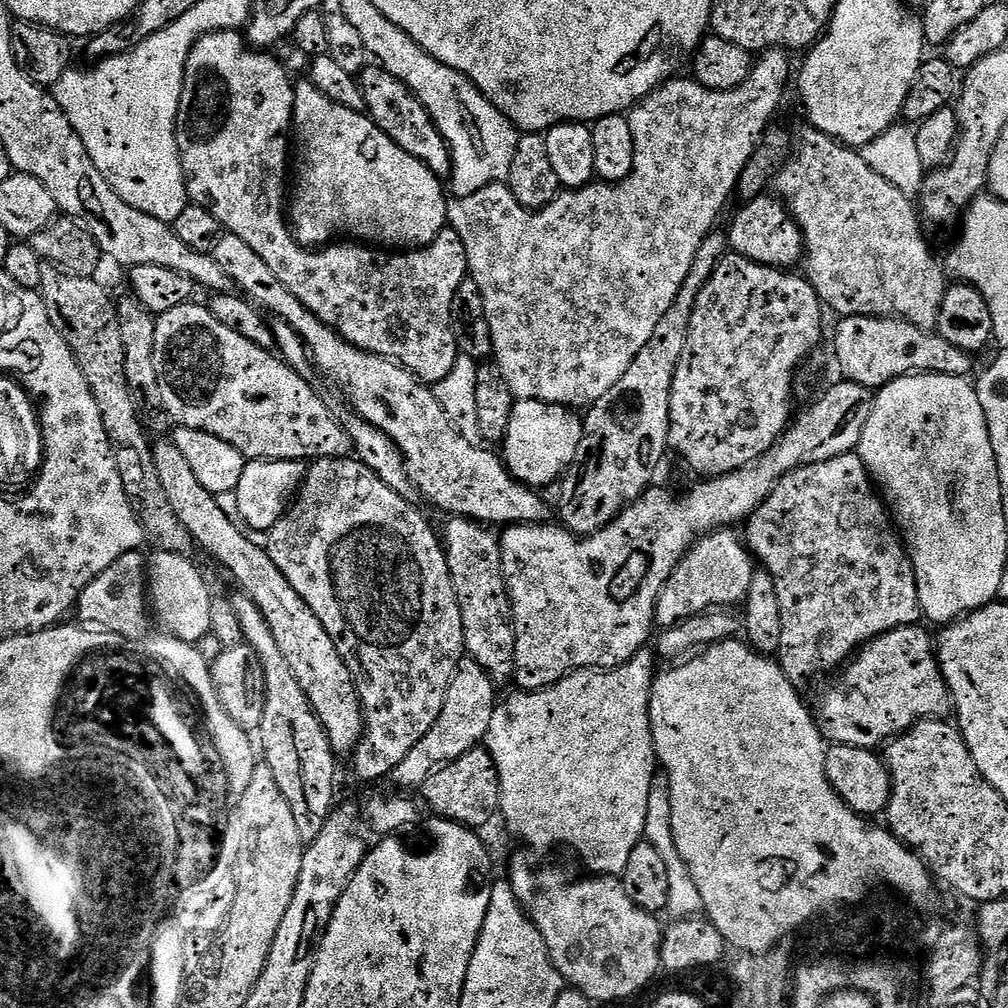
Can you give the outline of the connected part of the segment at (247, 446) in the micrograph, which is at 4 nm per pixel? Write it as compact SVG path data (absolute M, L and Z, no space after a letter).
M189 302L164 312L156 320L154 334L154 368L157 371L159 403L163 411L179 427L202 430L230 442L248 460L299 460L315 462L340 458L349 451L348 435L332 417L324 400L279 355L234 334L230 326L222 326L203 303Z

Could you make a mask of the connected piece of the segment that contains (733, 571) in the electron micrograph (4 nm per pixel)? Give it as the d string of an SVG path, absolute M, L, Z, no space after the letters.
M713 530L688 549L674 574L670 574L666 586L662 586L662 594L658 594L657 621L668 620L664 622L674 625L716 608L732 610L743 605L750 590L754 557L748 551L745 541L734 533L732 530Z

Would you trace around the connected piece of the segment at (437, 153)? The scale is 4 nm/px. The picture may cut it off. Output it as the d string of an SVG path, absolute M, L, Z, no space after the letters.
M379 66L365 67L359 73L360 89L367 115L380 127L389 138L406 154L418 158L435 176L448 178L452 175L452 152L444 141L444 135L436 128L430 114L422 102L394 74Z

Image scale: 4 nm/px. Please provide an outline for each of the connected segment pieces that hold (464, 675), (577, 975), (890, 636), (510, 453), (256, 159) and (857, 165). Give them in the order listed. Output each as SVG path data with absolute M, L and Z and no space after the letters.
M470 658L461 660L450 682L450 690L446 690L446 702L442 706L442 714L438 714L438 722L434 722L426 738L422 738L422 742L418 742L418 746L414 746L414 750L410 750L410 754L406 754L402 762L398 762L390 777L391 783L396 783L400 788L423 789L437 768L452 764L471 748L481 747L492 731L490 718L498 714L496 692L497 685L492 683L482 666L478 666L478 662Z
M524 860L512 864L512 873L506 876L518 902L531 918L548 947L552 965L564 976L573 989L579 990L593 1002L624 1000L644 988L660 967L660 938L662 924L653 913L642 910L630 902L623 883L614 876L585 875L585 880L568 880L560 868L531 868Z
M920 627L896 628L885 636L876 637L855 653L851 663L839 673L840 681L825 694L824 701L820 704L818 723L820 735L825 741L880 750L911 730L917 721L938 720L947 717L947 712L949 715L953 711L954 705L952 697L948 695L948 684L940 669L940 661L936 659L936 644L933 637L932 640L928 637L927 630Z
M516 400L502 443L502 459L515 480L540 490L543 484L555 485L563 477L568 465L574 462L578 454L582 437L584 425L573 409L541 400Z
M239 31L211 32L203 36L192 47L188 55L184 89L176 119L176 141L180 151L180 161L184 167L184 178L188 181L188 199L191 203L210 210L210 214L214 214L214 218L218 218L221 229L225 233L242 238L242 242L246 242L246 246L250 246L250 250L254 250L254 254L258 254L258 258L262 258L262 262L266 262L266 266L270 266L274 278L278 278L278 282L282 282L282 286L286 286L286 290L290 290L290 294L294 294L294 298L298 298L298 302L302 302L302 306L306 306L306 310L310 310L310 314L314 314L323 324L335 330L346 343L352 344L355 348L361 348L363 352L395 360L416 379L426 385L434 386L438 382L442 382L442 378L446 378L446 374L450 374L450 370L454 370L454 362L458 355L452 329L452 306L454 294L458 294L458 286L462 286L462 282L469 279L466 246L462 246L462 238L458 238L458 234L451 226L445 227L443 232L439 232L434 242L415 250L377 250L375 247L365 246L360 242L333 242L313 250L299 244L286 219L286 192L284 196L284 179L287 176L289 179L290 176L290 133L295 92L293 77L279 59L267 51L251 47Z
M808 130L804 136L804 141L800 144L800 149L791 153L790 159L784 167L776 173L774 177L775 195L786 201L786 207L792 213L793 220L800 227L800 232L804 236L805 254L802 261L803 271L806 273L806 279L814 286L817 296L821 303L831 312L838 314L837 317L868 317L876 316L884 319L892 318L905 320L912 325L924 330L933 331L937 324L938 310L941 309L942 298L945 297L945 290L948 287L948 279L945 267L936 260L932 254L928 242L922 232L922 221L913 199L908 197L886 178L880 174L875 174L874 170L868 166L861 153L847 145L835 141L832 137L827 136L824 132Z

